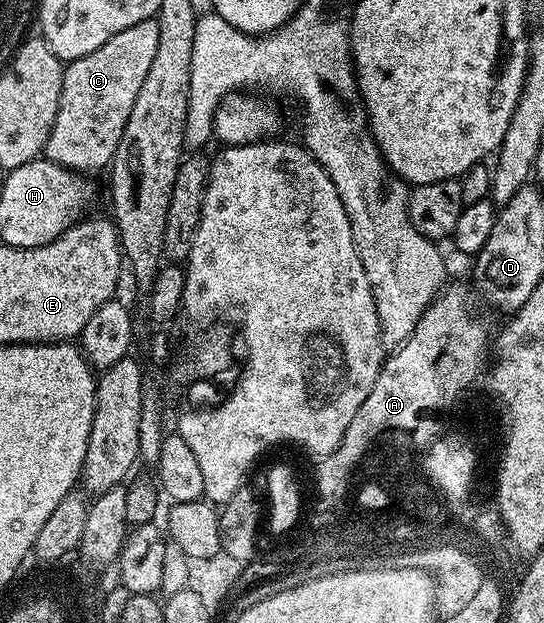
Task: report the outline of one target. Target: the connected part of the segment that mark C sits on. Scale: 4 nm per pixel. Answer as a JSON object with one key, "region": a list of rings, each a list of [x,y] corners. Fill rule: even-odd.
{"region":[[[151,17],[139,24],[131,24],[131,28],[123,28],[123,32],[111,36],[111,40],[103,44],[103,48],[95,48],[95,52],[87,52],[87,56],[68,63],[63,72],[59,112],[51,128],[51,136],[47,136],[44,157],[86,176],[92,175],[92,170],[104,171],[112,163],[115,148],[123,136],[123,128],[127,128],[127,116],[131,116],[131,108],[135,108],[135,96],[139,96],[139,88],[143,88],[143,80],[151,69],[158,45],[159,24],[156,17]]]}

